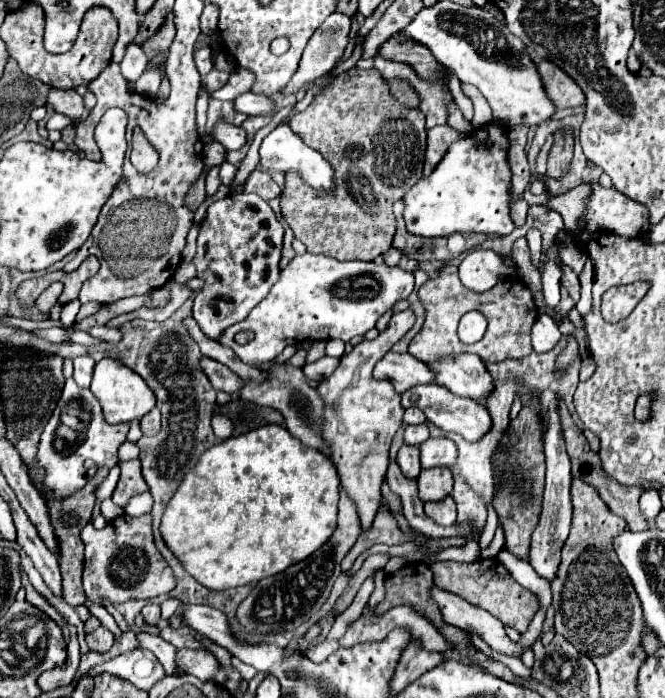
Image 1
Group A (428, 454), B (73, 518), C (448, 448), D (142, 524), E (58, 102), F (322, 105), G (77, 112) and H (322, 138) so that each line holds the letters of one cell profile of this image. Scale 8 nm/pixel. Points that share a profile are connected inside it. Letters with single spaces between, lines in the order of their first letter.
A C
B
D
E G
F H

